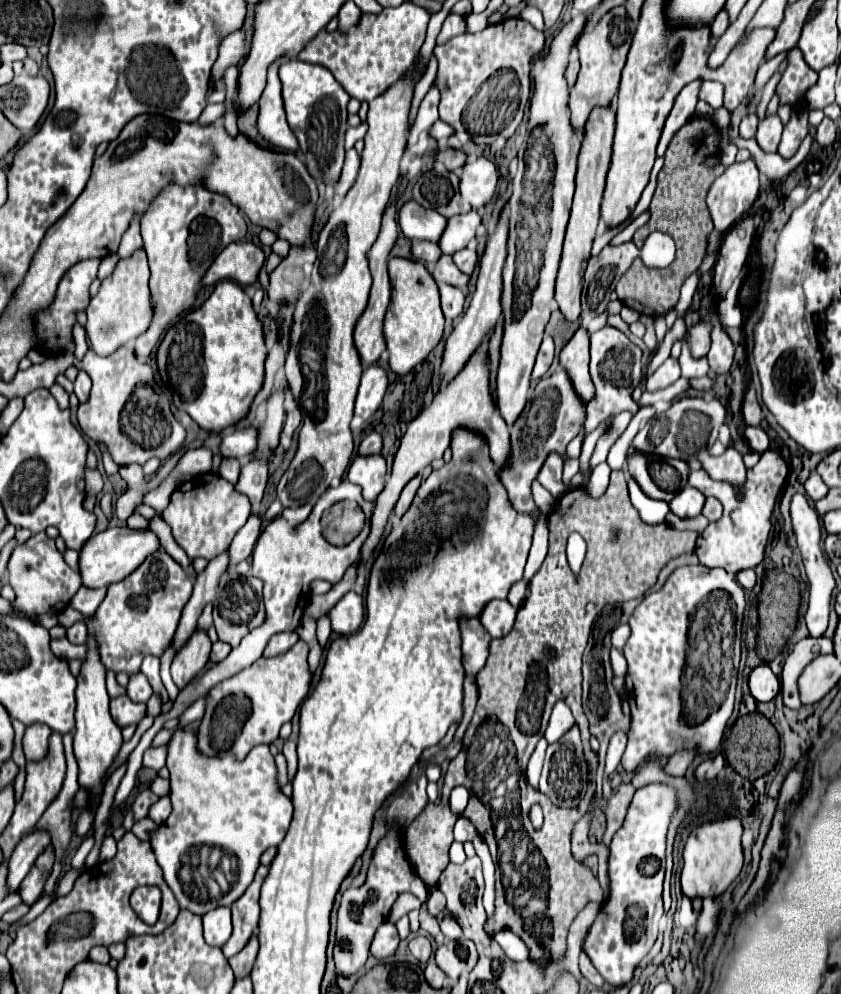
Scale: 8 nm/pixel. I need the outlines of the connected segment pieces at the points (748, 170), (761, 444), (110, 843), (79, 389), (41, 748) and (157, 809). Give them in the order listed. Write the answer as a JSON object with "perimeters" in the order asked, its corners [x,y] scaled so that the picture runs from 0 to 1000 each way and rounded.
{"perimeters":[[[[894,160],[885,164],[868,166],[844,188],[842,192],[842,210],[849,222],[849,228],[863,234],[875,222],[885,218],[887,204],[901,198],[904,180],[901,168]]],[[[887,430],[885,440],[887,440],[889,448],[892,448],[899,456],[908,456],[908,454],[916,450],[916,442],[913,442],[911,434],[904,432],[904,430]]],[[[126,840],[119,852],[119,866],[131,866],[138,860],[138,846],[133,840]]],[[[95,373],[95,375],[93,375],[93,379],[90,379],[90,383],[88,383],[88,395],[90,395],[90,399],[93,399],[93,403],[95,403],[95,405],[102,405],[102,403],[105,403],[107,387],[109,387],[109,385],[107,385],[105,375]]],[[[38,729],[31,731],[29,737],[29,758],[33,766],[48,766],[57,760],[57,747],[59,747],[62,733],[57,729]]],[[[194,801],[188,808],[182,809],[176,818],[176,823],[181,824],[185,830],[193,830],[197,826],[197,822],[205,816],[205,809],[201,801]]]]}

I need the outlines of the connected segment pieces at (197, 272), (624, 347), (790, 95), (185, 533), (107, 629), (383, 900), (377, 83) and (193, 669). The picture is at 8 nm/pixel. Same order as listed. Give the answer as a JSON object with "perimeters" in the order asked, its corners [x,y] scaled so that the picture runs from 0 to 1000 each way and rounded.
{"perimeters":[[[[200,186],[190,198],[181,204],[181,210],[169,218],[169,240],[171,253],[178,265],[178,303],[181,303],[181,323],[174,335],[159,343],[162,357],[166,353],[183,353],[200,329],[224,315],[240,291],[240,279],[252,267],[252,263],[269,251],[276,242],[293,236],[293,222],[281,206],[269,198],[247,194],[243,188],[214,188]]],[[[718,329],[702,337],[702,377],[704,385],[709,389],[706,399],[699,405],[699,424],[697,424],[697,436],[704,436],[713,426],[721,422],[730,422],[740,413],[751,413],[751,418],[759,415],[759,407],[751,401],[751,393],[763,383],[763,373],[756,377],[756,385],[751,379],[754,367],[763,365],[763,353],[754,349],[742,335],[737,335],[730,329]]],[[[944,47],[937,53],[937,69],[932,71],[923,96],[927,98],[927,106],[939,106],[946,112],[958,112],[958,92],[970,86],[973,73],[963,69],[963,65],[956,61],[956,55],[949,47]]],[[[257,476],[233,478],[216,486],[202,500],[202,508],[193,514],[193,522],[205,530],[209,546],[221,554],[226,562],[243,560],[254,562],[271,552],[283,532],[293,526],[297,518],[297,504],[293,498],[283,496],[278,488]]],[[[185,556],[176,560],[176,564],[171,564],[171,568],[166,568],[166,572],[162,572],[147,585],[133,587],[128,591],[126,603],[119,607],[109,621],[102,621],[95,615],[81,611],[69,619],[69,625],[76,631],[88,629],[90,625],[102,627],[105,639],[117,647],[119,665],[124,671],[133,673],[136,677],[147,675],[152,679],[162,679],[174,659],[193,661],[202,651],[216,611],[224,607],[226,599],[228,582],[221,578],[221,574],[200,556]]],[[[464,836],[461,842],[457,842],[447,856],[445,856],[445,864],[442,870],[438,874],[438,884],[428,894],[414,894],[407,900],[407,908],[402,914],[402,937],[400,937],[400,953],[397,953],[397,967],[400,973],[411,979],[426,979],[438,961],[440,961],[440,949],[445,945],[447,935],[459,927],[459,916],[464,912],[461,906],[471,906],[473,900],[488,896],[492,900],[497,900],[501,908],[510,903],[510,896],[507,890],[499,886],[499,882],[495,880],[492,872],[488,870],[488,866],[480,860],[480,850],[476,846],[473,836]]],[[[485,1],[476,7],[459,7],[449,15],[430,13],[421,31],[407,33],[400,29],[392,33],[380,29],[378,35],[354,53],[354,59],[392,69],[416,98],[426,102],[442,102],[490,65],[497,49],[504,43],[509,19],[511,15],[507,9]]],[[[233,635],[228,639],[228,645],[214,653],[214,659],[209,659],[205,665],[205,683],[212,693],[219,693],[235,677],[243,675],[250,665],[250,653],[252,647],[243,635]]]]}

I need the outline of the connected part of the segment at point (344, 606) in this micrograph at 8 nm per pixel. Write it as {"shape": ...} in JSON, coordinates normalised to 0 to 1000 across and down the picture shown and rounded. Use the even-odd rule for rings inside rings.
{"shape":[[[414,595],[392,615],[395,633],[404,639],[423,637],[433,625],[433,601],[423,595]]]}

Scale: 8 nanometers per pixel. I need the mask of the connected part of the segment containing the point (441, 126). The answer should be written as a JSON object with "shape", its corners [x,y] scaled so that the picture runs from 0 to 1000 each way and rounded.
{"shape":[[[518,122],[514,126],[514,130],[511,130],[511,136],[523,142],[523,140],[533,140],[535,136],[540,136],[540,130],[533,124],[528,124],[528,122]]]}

